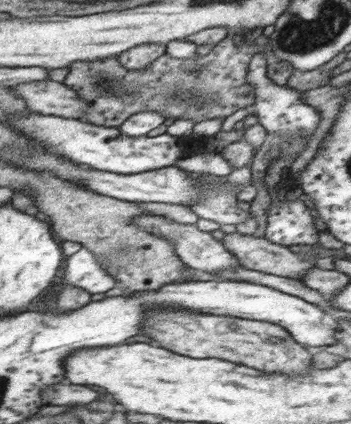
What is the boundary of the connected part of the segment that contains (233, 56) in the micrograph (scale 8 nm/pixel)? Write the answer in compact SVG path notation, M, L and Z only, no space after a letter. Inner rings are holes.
M230 32L205 56L196 53L191 58L180 59L164 53L142 70L127 69L118 57L96 62L78 61L70 67L64 82L91 104L87 120L108 128L121 128L128 117L150 110L159 112L166 119L192 120L195 123L213 118L225 119L255 104L257 92L249 85L248 76L250 60L256 53L268 55L267 77L272 82L283 87L288 84L292 63L282 60L272 50L269 42L246 45L242 35ZM198 80L202 80L202 88Z

